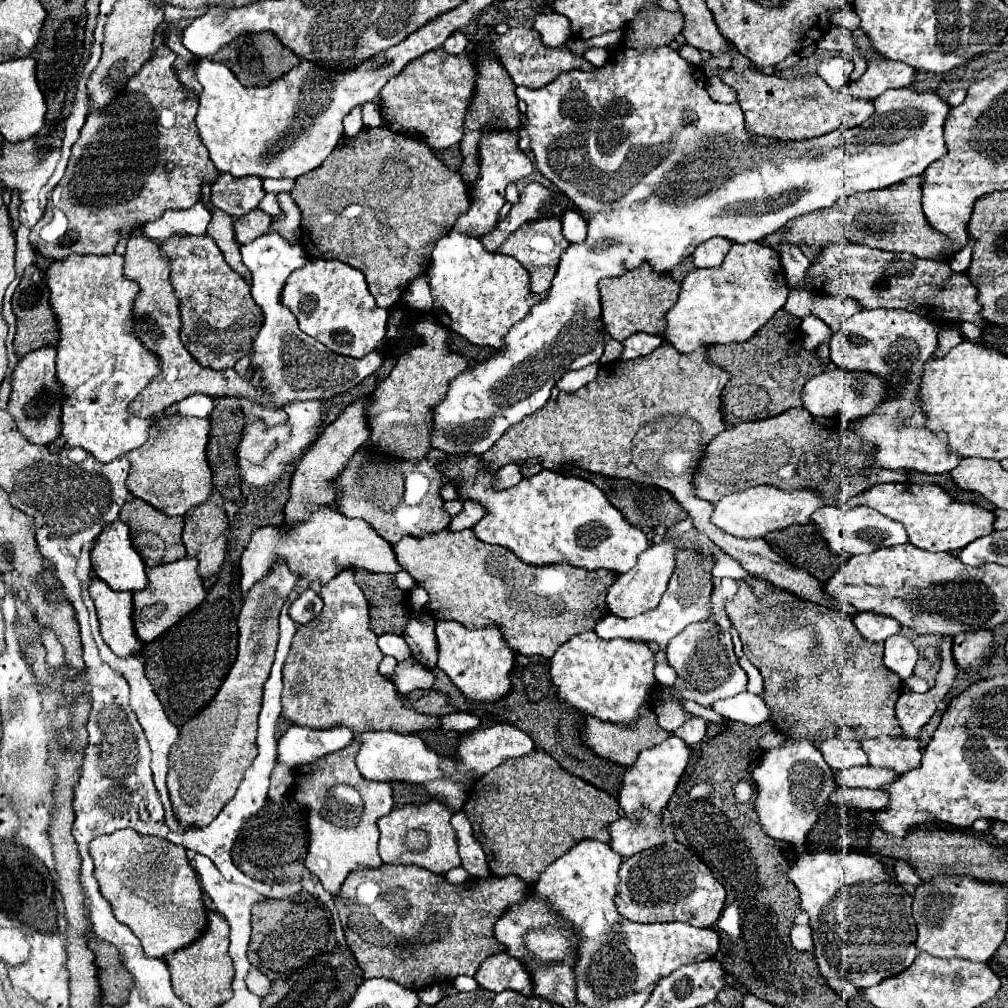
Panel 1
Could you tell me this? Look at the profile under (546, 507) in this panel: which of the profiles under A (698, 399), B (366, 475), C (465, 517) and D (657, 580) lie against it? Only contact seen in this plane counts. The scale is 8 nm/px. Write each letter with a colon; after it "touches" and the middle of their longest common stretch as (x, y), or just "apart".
A: touches (486, 465)
B: touches (444, 473)
C: touches (481, 505)
D: touches (637, 560)

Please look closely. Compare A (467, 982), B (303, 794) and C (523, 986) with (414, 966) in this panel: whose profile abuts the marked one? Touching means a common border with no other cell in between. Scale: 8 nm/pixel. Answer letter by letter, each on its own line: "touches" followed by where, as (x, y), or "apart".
A: touches (463, 974)
B: touches (353, 869)
C: touches (485, 959)

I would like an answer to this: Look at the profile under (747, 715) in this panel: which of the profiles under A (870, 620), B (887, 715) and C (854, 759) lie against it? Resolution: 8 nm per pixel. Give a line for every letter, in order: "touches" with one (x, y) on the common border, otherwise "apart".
A: apart
B: touches (768, 707)
C: apart

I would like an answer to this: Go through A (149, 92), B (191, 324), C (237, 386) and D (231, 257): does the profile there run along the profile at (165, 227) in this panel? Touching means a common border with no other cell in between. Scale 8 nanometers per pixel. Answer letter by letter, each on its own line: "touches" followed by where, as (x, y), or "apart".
A: touches (171, 209)
B: touches (182, 236)
C: touches (148, 237)
D: touches (209, 213)

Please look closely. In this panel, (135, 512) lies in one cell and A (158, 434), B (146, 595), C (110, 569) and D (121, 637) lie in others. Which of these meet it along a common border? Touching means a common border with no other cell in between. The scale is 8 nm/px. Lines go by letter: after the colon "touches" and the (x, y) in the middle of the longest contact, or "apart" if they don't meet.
A: touches (158, 509)
B: touches (166, 563)
C: touches (132, 543)
D: apart

